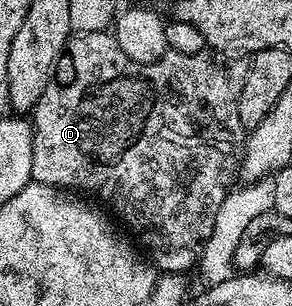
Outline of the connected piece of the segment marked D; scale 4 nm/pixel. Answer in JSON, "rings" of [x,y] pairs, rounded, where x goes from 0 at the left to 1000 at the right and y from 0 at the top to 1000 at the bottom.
{"rings":[[[384,105],[267,108],[240,118],[209,190],[195,199],[195,229],[182,235],[175,271],[161,271],[161,297],[134,310],[134,337],[113,356],[113,493],[106,500],[106,559],[113,592],[134,605],[178,605],[212,624],[264,624],[322,631],[346,644],[349,673],[377,670],[421,719],[442,732],[442,748],[469,761],[469,775],[524,824],[517,853],[551,892],[644,895],[644,879],[678,863],[709,807],[709,781],[723,781],[723,755],[736,742],[736,703],[764,663],[774,631],[788,627],[805,582],[818,565],[832,464],[846,444],[825,418],[812,373],[812,327],[825,297],[784,297],[777,284],[702,284],[702,232],[695,206],[654,199],[654,176],[613,176],[572,167],[531,206],[462,206],[421,180],[408,141]]]}

